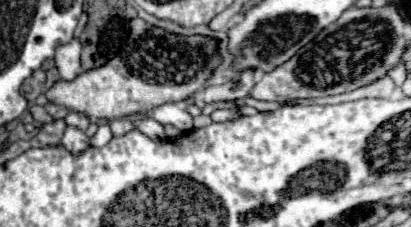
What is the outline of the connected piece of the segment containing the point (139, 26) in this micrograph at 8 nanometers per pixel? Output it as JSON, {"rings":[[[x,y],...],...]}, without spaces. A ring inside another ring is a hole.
{"rings":[[[142,18],[128,22],[128,36],[122,52],[106,64],[78,74],[74,80],[58,80],[44,94],[52,104],[66,106],[74,112],[86,114],[92,122],[106,118],[124,118],[130,114],[148,112],[168,102],[180,102],[204,88],[212,72],[222,64],[218,40],[210,36],[178,36]],[[142,76],[158,76],[158,82],[148,82]]]}

